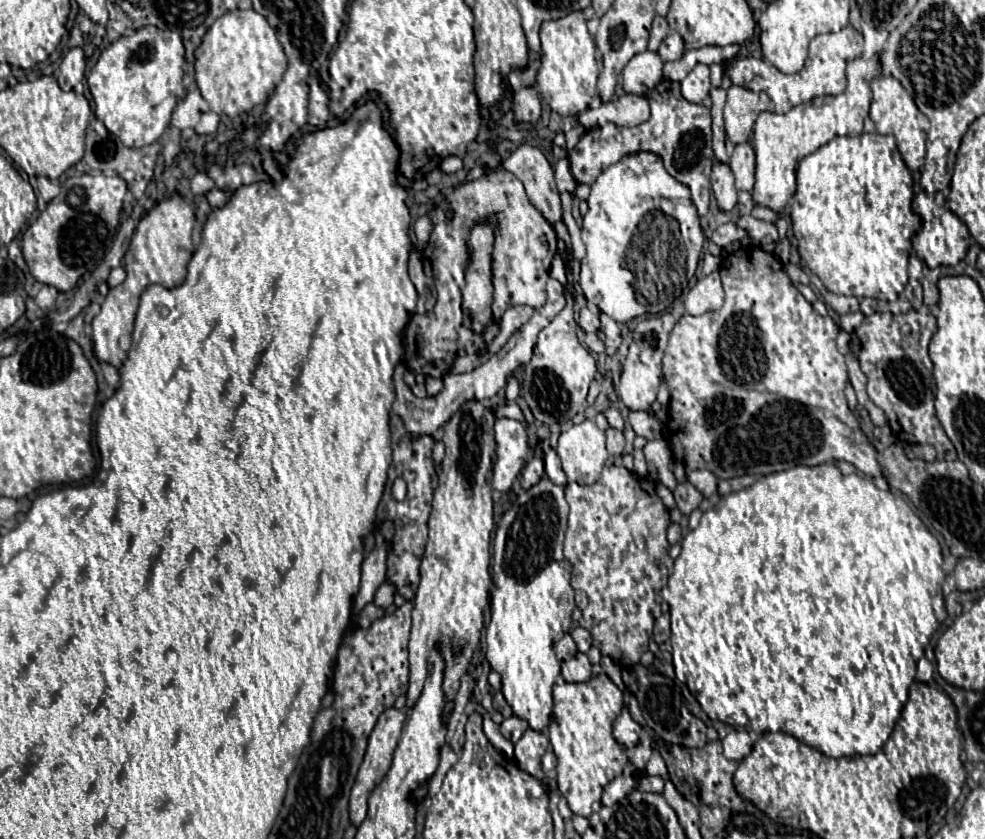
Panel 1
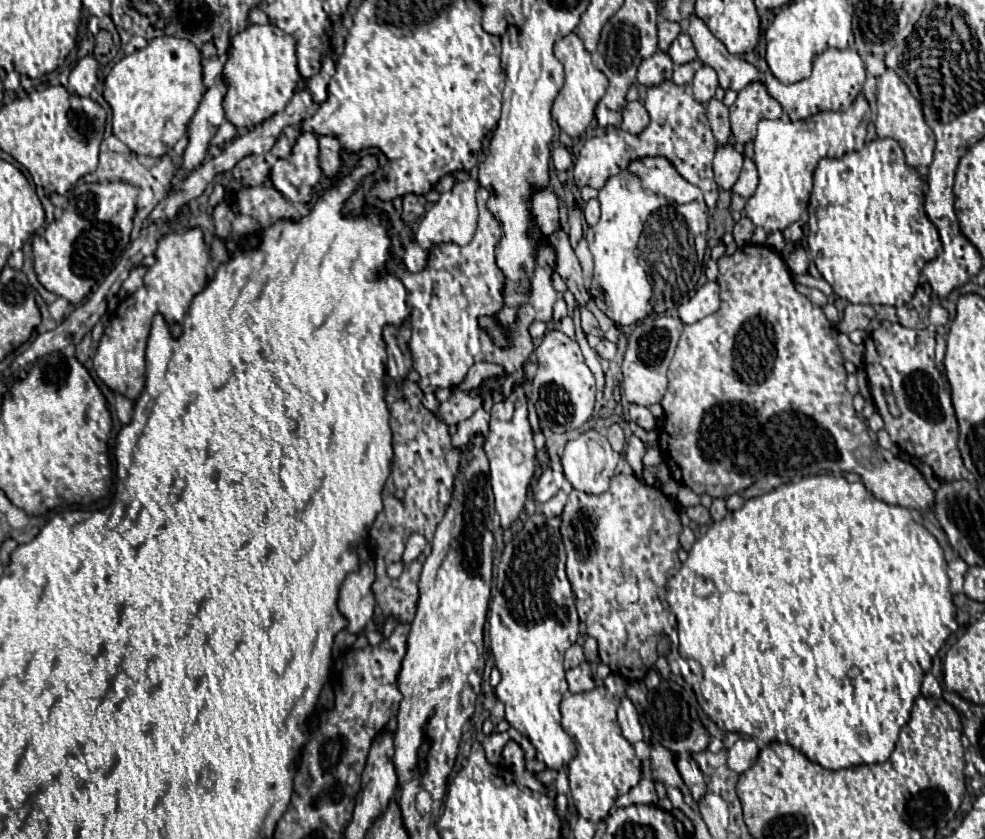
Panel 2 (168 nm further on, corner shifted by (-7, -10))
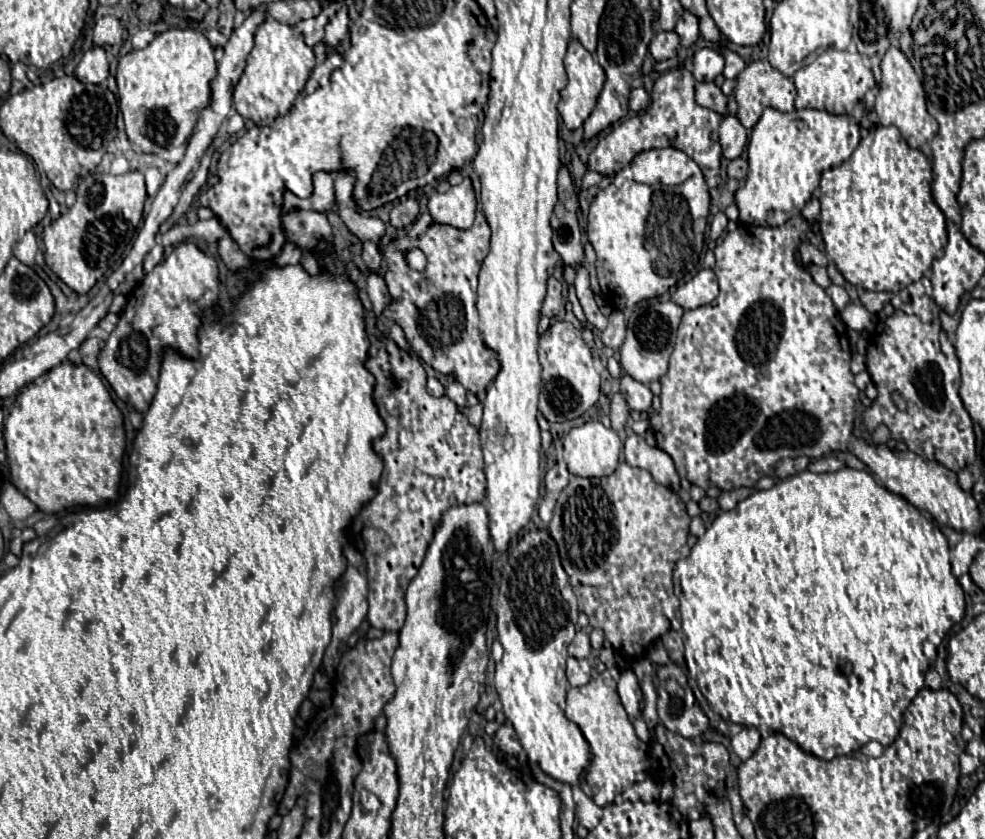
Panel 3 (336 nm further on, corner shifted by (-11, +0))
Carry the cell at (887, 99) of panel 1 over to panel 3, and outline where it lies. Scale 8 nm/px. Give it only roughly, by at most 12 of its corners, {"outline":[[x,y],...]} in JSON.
{"outline":[[891,46],[881,60],[875,112],[911,148],[939,124],[907,56]]}

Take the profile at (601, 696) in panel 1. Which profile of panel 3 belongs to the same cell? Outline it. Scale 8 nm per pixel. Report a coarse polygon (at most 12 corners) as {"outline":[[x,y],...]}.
{"outline":[[619,667],[567,690],[565,714],[593,752],[597,806],[649,768],[619,702]]}

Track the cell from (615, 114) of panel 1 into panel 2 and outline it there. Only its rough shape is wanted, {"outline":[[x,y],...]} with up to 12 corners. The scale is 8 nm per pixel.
{"outline":[[629,102],[619,128],[643,132],[649,124],[641,102]]}

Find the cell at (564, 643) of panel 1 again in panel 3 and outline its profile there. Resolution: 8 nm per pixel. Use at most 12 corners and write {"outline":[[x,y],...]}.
{"outline":[[579,630],[569,644],[569,654],[587,658],[591,652],[589,634]]}

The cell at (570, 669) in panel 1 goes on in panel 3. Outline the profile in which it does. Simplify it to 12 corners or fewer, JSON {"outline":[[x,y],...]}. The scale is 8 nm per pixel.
{"outline":[[567,658],[567,680],[585,686],[591,680],[587,660]]}

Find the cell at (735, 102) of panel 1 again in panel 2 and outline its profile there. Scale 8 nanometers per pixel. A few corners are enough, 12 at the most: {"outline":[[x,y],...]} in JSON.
{"outline":[[761,82],[737,94],[731,110],[733,140],[755,138],[759,120],[783,110]]}

